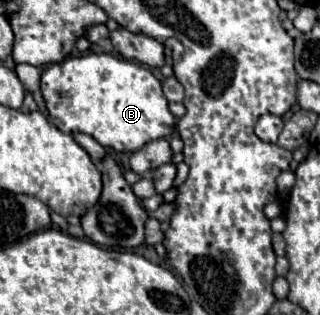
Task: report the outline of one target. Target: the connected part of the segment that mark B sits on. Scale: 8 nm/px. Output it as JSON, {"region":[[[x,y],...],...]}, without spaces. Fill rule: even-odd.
{"region":[[[108,53],[78,55],[78,57],[68,57],[60,63],[52,63],[42,73],[42,95],[48,107],[50,119],[62,133],[68,133],[68,135],[88,133],[100,145],[112,147],[118,153],[130,153],[154,139],[170,137],[176,127],[176,119],[168,111],[168,101],[162,93],[160,81],[144,65],[126,61],[120,57],[112,57]]]}

